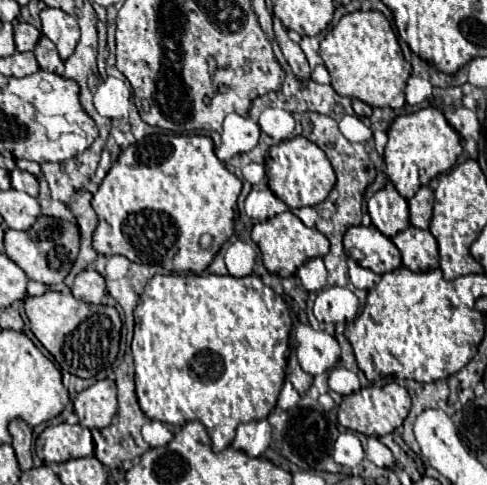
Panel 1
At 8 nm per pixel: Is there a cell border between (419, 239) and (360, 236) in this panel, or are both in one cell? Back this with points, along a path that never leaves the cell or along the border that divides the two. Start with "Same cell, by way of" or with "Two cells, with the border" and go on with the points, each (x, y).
Two cells, with the border (391, 238), (393, 244), (397, 246), (399, 252), (401, 253), (402, 265)

